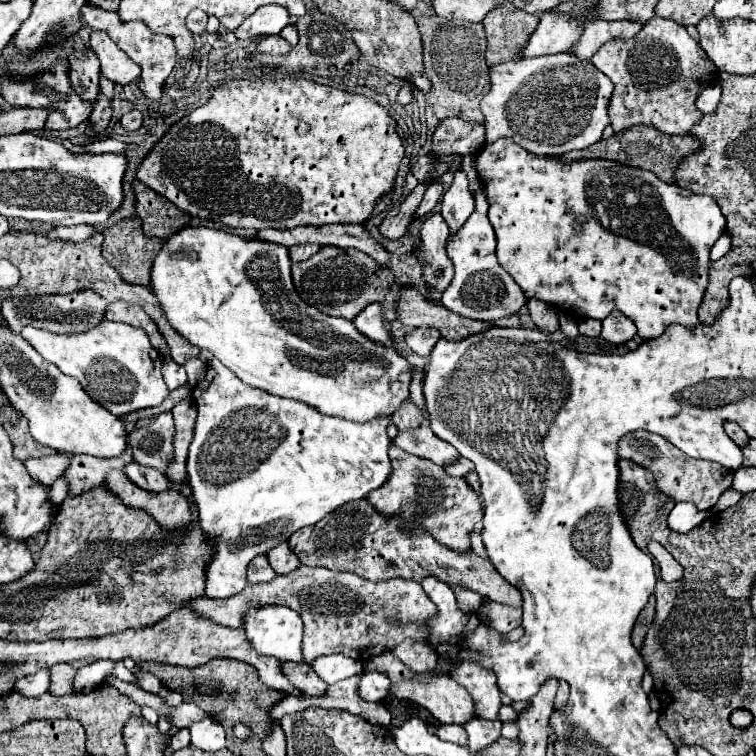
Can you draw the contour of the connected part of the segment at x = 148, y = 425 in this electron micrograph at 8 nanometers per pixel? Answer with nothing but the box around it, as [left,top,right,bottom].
[129,413,175,473]

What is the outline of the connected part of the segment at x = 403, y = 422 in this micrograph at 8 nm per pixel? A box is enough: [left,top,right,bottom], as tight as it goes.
[391,399,423,431]

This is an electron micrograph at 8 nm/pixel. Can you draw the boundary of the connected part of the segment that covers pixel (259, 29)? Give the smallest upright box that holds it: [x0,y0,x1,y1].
[235,5,289,39]

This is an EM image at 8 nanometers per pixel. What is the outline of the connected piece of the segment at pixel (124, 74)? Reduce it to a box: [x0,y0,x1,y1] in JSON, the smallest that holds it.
[89,31,141,85]

